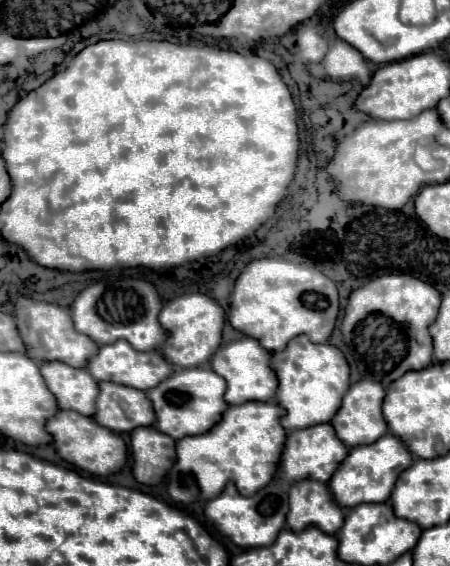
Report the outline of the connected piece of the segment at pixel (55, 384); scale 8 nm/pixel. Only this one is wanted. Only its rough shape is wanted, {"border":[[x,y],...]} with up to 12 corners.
{"border":[[50,361],[40,373],[60,409],[94,415],[98,383]]}

